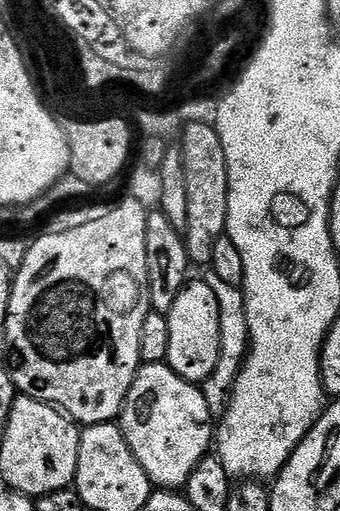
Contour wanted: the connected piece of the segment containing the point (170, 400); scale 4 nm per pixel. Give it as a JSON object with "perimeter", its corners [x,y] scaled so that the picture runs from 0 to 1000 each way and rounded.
{"perimeter":[[[491,710],[424,712],[400,730],[382,755],[382,771],[353,804],[347,828],[394,896],[406,896],[418,920],[429,920],[438,939],[471,959],[538,957],[559,928],[571,928],[582,904],[594,904],[615,890],[629,869],[629,808],[609,791],[600,769],[579,753],[512,732],[512,724]]]}

